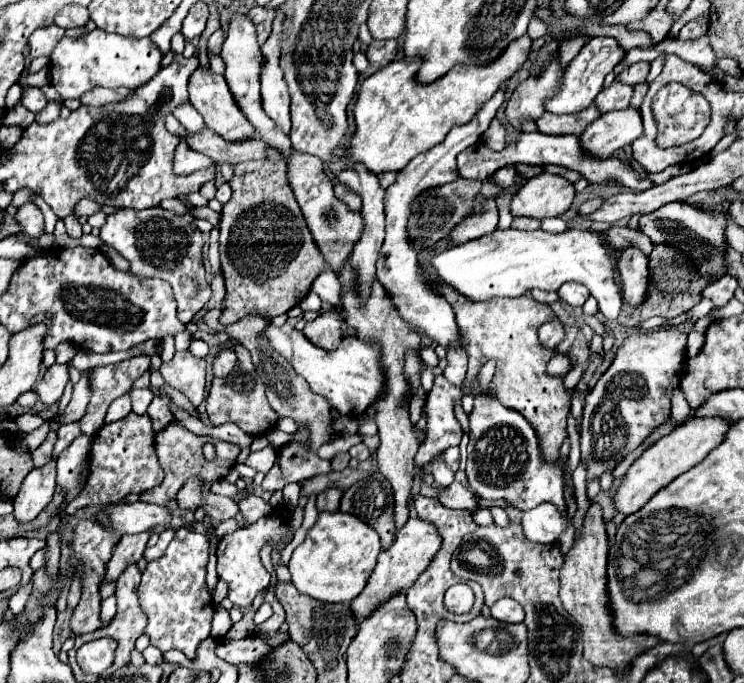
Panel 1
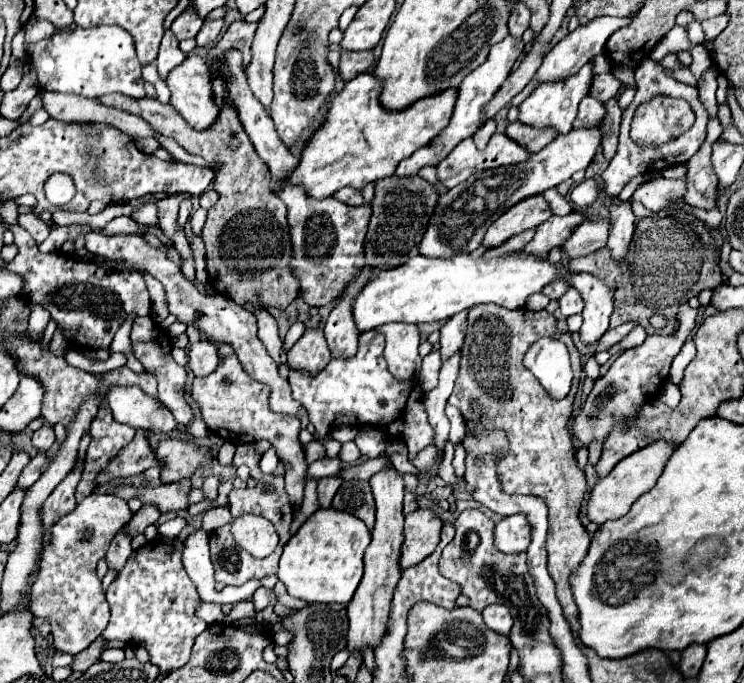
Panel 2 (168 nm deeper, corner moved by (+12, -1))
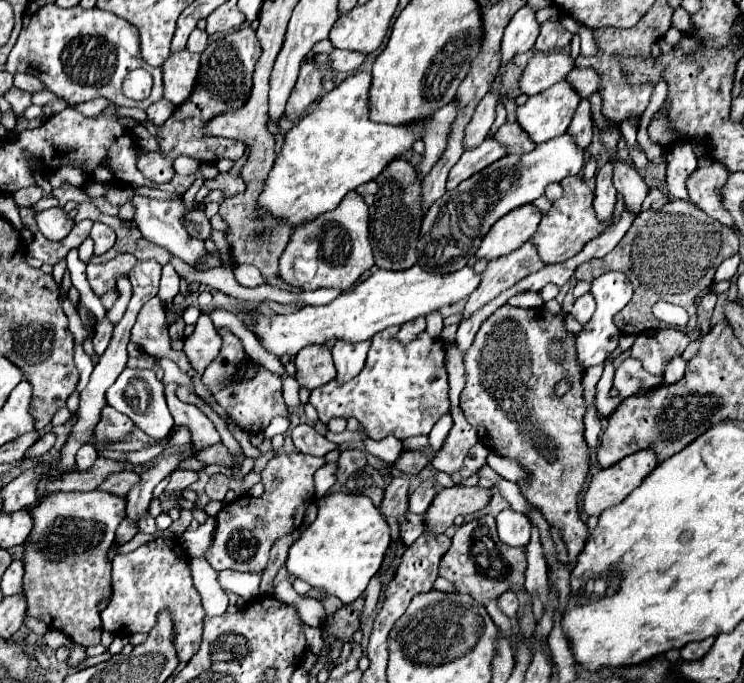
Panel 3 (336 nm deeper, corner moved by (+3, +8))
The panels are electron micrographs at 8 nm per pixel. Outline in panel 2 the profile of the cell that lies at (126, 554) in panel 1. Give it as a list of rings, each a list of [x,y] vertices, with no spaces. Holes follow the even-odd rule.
[[[144,504],[144,506],[134,514],[134,518],[132,518],[132,520],[130,520],[130,524],[128,524],[128,532],[130,532],[130,536],[142,534],[146,526],[156,524],[156,522],[158,522],[158,518],[160,518],[160,514],[162,514],[162,512],[158,510],[158,506]]]

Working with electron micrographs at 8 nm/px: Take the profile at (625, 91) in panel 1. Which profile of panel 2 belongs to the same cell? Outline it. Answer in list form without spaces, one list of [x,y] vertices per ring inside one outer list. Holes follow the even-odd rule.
[[[582,98],[578,106],[578,116],[574,122],[574,128],[592,128],[598,126],[604,118],[604,104],[596,98]]]

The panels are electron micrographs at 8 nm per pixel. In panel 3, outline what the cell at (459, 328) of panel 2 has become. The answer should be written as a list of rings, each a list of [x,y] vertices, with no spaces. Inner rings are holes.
[[[533,241],[523,243],[509,255],[491,259],[487,269],[483,271],[481,285],[473,291],[473,295],[469,295],[469,301],[463,309],[463,321],[471,317],[475,311],[479,311],[483,305],[487,305],[491,299],[519,283],[523,277],[539,271],[543,265],[545,263],[541,261]]]

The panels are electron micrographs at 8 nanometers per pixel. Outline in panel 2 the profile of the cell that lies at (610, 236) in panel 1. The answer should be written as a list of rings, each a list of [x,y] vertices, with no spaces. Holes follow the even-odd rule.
[[[586,218],[564,242],[564,252],[568,258],[580,258],[592,254],[594,250],[606,246],[608,240],[609,220]]]

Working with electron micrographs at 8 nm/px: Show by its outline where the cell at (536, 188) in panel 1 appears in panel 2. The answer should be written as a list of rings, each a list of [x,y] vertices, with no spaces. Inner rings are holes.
[[[532,196],[526,198],[524,202],[518,202],[510,210],[506,210],[486,232],[482,246],[486,248],[498,248],[502,246],[508,238],[536,228],[538,224],[546,222],[552,216],[552,210],[548,202],[544,202],[542,196]]]

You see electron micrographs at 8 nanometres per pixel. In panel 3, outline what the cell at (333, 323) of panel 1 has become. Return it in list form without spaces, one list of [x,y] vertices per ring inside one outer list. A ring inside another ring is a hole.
[[[307,345],[301,353],[297,353],[295,365],[299,371],[297,383],[309,391],[329,383],[337,375],[331,349],[327,345]]]

